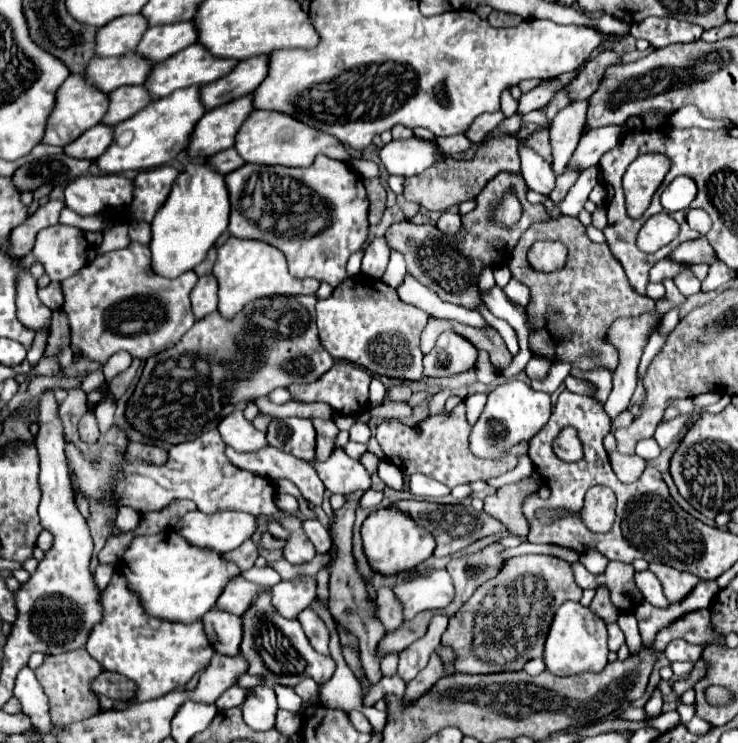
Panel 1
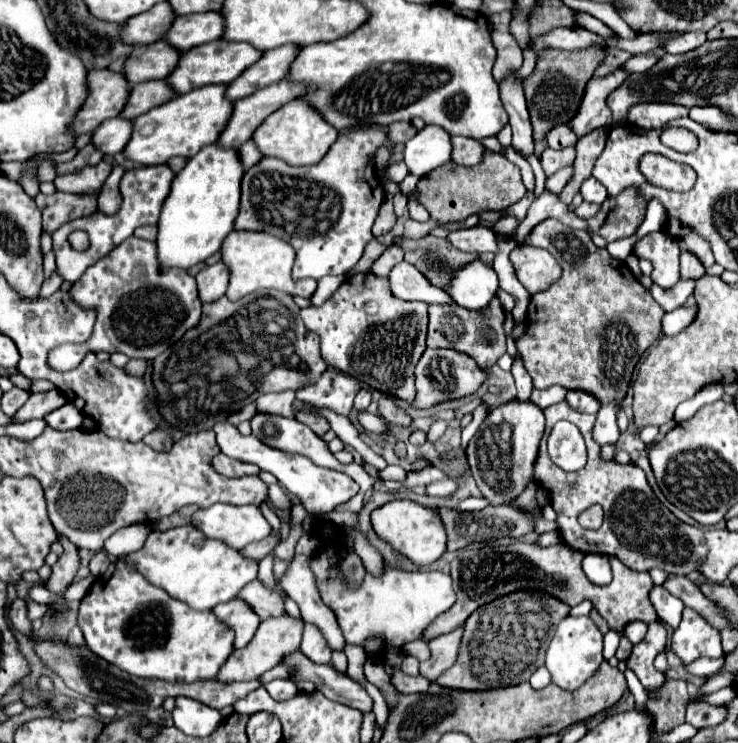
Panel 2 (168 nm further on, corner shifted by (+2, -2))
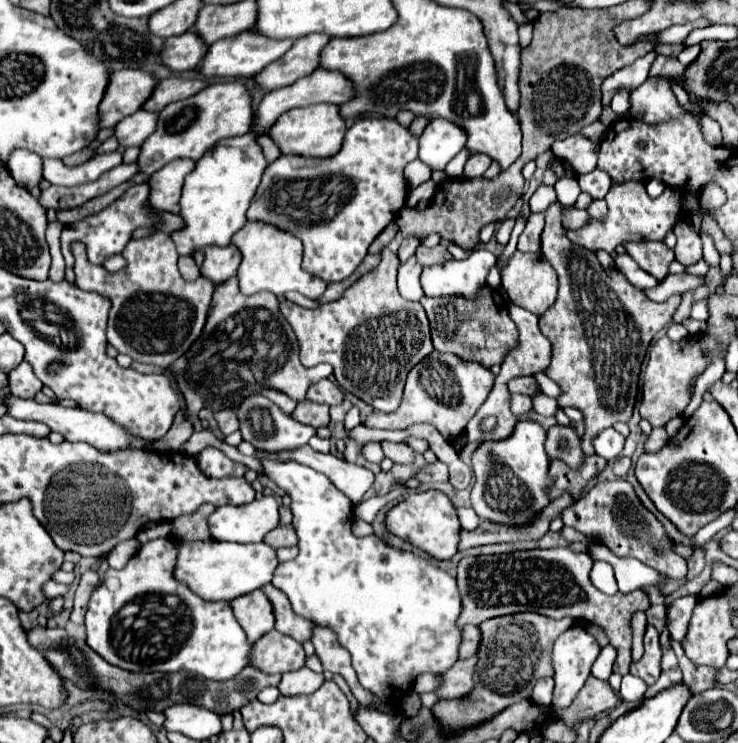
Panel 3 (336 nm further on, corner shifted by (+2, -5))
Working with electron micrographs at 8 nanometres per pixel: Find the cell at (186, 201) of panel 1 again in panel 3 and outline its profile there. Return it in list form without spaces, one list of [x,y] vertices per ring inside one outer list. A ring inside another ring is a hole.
[[[252,133],[220,141],[212,147],[212,151],[204,153],[204,157],[196,161],[194,171],[188,173],[184,181],[180,197],[180,217],[184,217],[184,229],[170,233],[178,255],[190,257],[200,249],[204,251],[212,245],[224,247],[230,243],[230,237],[246,223],[250,199],[256,193],[266,165],[268,163]]]

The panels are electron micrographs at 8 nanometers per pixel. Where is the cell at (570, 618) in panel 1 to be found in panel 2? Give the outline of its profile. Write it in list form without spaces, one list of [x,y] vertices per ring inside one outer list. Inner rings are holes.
[[[568,616],[554,632],[554,638],[546,652],[546,668],[552,674],[552,682],[568,692],[580,688],[602,662],[602,634],[588,616]]]

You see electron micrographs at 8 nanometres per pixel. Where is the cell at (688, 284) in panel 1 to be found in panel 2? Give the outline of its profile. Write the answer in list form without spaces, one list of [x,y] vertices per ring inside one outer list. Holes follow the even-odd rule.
[[[682,252],[680,254],[680,270],[682,270],[682,278],[698,280],[700,276],[704,276],[704,266],[700,264],[698,256],[692,254],[692,252]]]

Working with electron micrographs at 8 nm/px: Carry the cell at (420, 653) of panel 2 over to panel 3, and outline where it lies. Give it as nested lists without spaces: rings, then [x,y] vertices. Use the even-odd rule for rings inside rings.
[[[470,657],[464,661],[456,661],[456,665],[448,669],[448,673],[438,675],[440,685],[436,687],[436,695],[438,697],[462,697],[470,693],[474,665],[476,665],[476,657]]]

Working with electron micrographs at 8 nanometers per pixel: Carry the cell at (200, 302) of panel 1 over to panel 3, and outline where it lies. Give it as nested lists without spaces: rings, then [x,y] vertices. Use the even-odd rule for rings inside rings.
[[[234,245],[228,247],[212,247],[206,249],[206,259],[200,267],[202,277],[208,277],[214,285],[222,285],[230,277],[236,275],[240,265],[240,251]]]

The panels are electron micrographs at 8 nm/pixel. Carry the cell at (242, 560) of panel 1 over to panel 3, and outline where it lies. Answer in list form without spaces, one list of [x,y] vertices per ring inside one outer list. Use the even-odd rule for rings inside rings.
[[[286,525],[286,527],[276,527],[272,529],[266,537],[264,537],[264,543],[266,545],[272,545],[272,549],[280,549],[280,547],[292,547],[298,543],[298,537],[296,537],[296,531],[292,525]]]

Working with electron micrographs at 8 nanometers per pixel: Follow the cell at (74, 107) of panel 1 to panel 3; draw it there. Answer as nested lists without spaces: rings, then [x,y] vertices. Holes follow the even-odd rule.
[[[112,71],[108,89],[100,101],[98,125],[114,127],[120,119],[136,113],[140,105],[148,99],[156,85],[156,79],[144,71]]]

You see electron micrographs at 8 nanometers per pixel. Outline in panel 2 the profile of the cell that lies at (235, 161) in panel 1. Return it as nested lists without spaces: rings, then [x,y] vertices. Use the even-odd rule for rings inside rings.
[[[248,140],[248,142],[244,142],[244,146],[240,146],[240,158],[244,162],[244,168],[252,168],[262,160],[262,154],[256,148],[254,140]]]

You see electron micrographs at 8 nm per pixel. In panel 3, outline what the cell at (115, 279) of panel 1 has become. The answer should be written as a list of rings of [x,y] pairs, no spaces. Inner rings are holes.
[[[158,231],[144,239],[132,239],[122,251],[126,267],[116,273],[108,273],[104,267],[88,263],[87,256],[77,246],[84,244],[77,242],[72,245],[76,285],[82,291],[94,291],[110,299],[112,307],[108,315],[106,339],[118,353],[130,355],[140,363],[166,367],[186,353],[188,347],[200,337],[214,285],[204,277],[182,283],[176,267],[178,255],[172,239],[166,233]],[[134,299],[140,303],[140,313],[134,313]]]

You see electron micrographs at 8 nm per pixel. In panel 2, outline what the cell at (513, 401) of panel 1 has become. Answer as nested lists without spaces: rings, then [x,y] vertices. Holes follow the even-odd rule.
[[[512,400],[494,408],[482,422],[478,434],[470,440],[466,456],[470,462],[472,478],[478,490],[492,506],[510,504],[516,500],[528,482],[534,480],[534,464],[538,456],[538,444],[544,434],[544,412],[532,402]]]

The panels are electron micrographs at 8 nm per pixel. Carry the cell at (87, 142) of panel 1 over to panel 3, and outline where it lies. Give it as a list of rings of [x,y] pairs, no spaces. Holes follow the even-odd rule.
[[[136,111],[128,115],[124,121],[120,121],[114,127],[114,137],[118,139],[120,147],[140,147],[144,137],[148,137],[156,129],[156,119],[158,113],[148,113],[148,111]]]

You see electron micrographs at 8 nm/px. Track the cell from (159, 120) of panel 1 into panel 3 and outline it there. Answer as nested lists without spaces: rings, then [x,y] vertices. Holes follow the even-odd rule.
[[[240,81],[210,83],[200,93],[188,99],[176,101],[172,105],[166,105],[166,109],[158,115],[156,131],[142,145],[150,149],[140,149],[140,155],[136,161],[138,171],[150,177],[152,173],[156,173],[158,169],[162,169],[166,163],[174,159],[188,157],[196,161],[214,143],[248,133],[250,123],[252,123],[252,103],[246,87]]]

